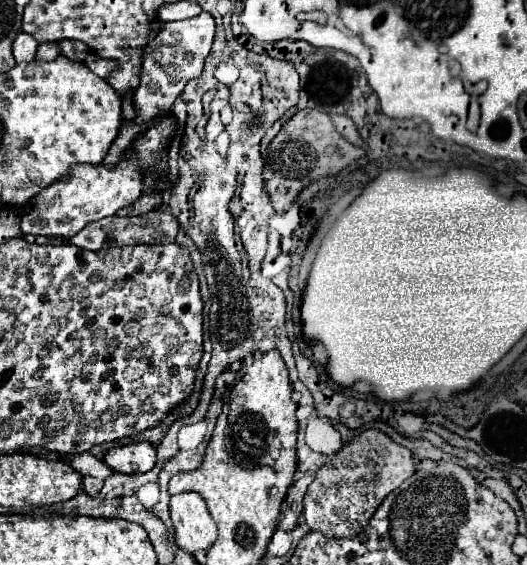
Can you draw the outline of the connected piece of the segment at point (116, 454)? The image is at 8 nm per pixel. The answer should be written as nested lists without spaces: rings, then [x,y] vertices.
[[[148,442],[128,444],[128,446],[114,446],[104,462],[110,470],[120,474],[138,474],[148,472],[156,466],[156,450]]]

